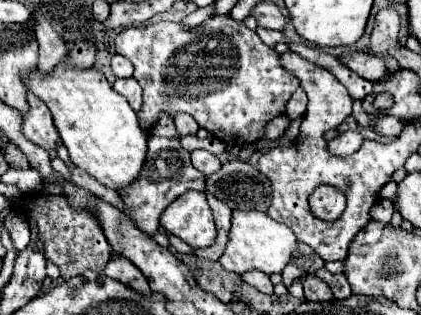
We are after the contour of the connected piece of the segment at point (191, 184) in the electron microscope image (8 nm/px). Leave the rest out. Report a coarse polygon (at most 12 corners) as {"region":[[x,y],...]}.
{"region":[[149,136],[141,174],[119,212],[141,232],[189,190],[205,192],[177,138]]}

